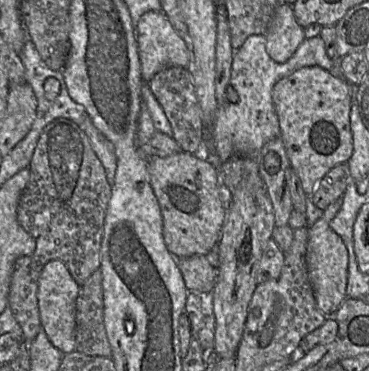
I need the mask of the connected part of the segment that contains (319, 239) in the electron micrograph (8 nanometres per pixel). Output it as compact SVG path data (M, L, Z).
M342 197L336 199L324 210L323 216L307 227L308 241L306 265L318 309L326 316L335 314L346 295L348 277L348 251L341 237L329 226L342 205Z

